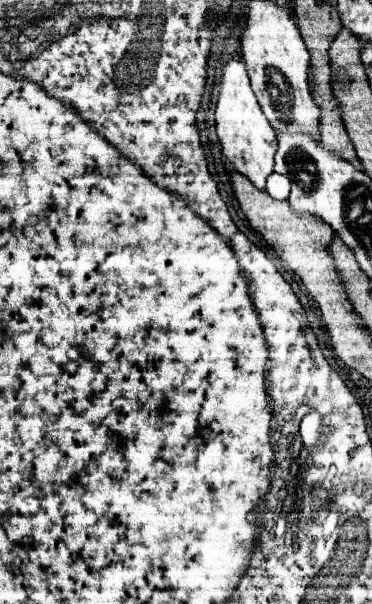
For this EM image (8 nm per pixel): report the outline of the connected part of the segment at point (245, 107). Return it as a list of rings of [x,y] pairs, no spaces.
[[[225,55],[221,63],[221,79],[217,83],[219,99],[215,109],[215,125],[221,143],[223,157],[233,165],[235,171],[249,177],[257,189],[265,189],[265,179],[273,173],[273,155],[275,155],[275,131],[267,117],[263,115],[257,97],[249,85],[245,63],[241,55]]]

